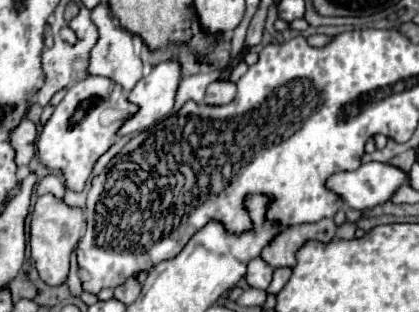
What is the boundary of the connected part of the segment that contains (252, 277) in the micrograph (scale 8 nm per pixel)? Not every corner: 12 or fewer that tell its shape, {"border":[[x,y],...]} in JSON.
{"border":[[262,258],[248,264],[246,282],[266,290],[274,268]]}

